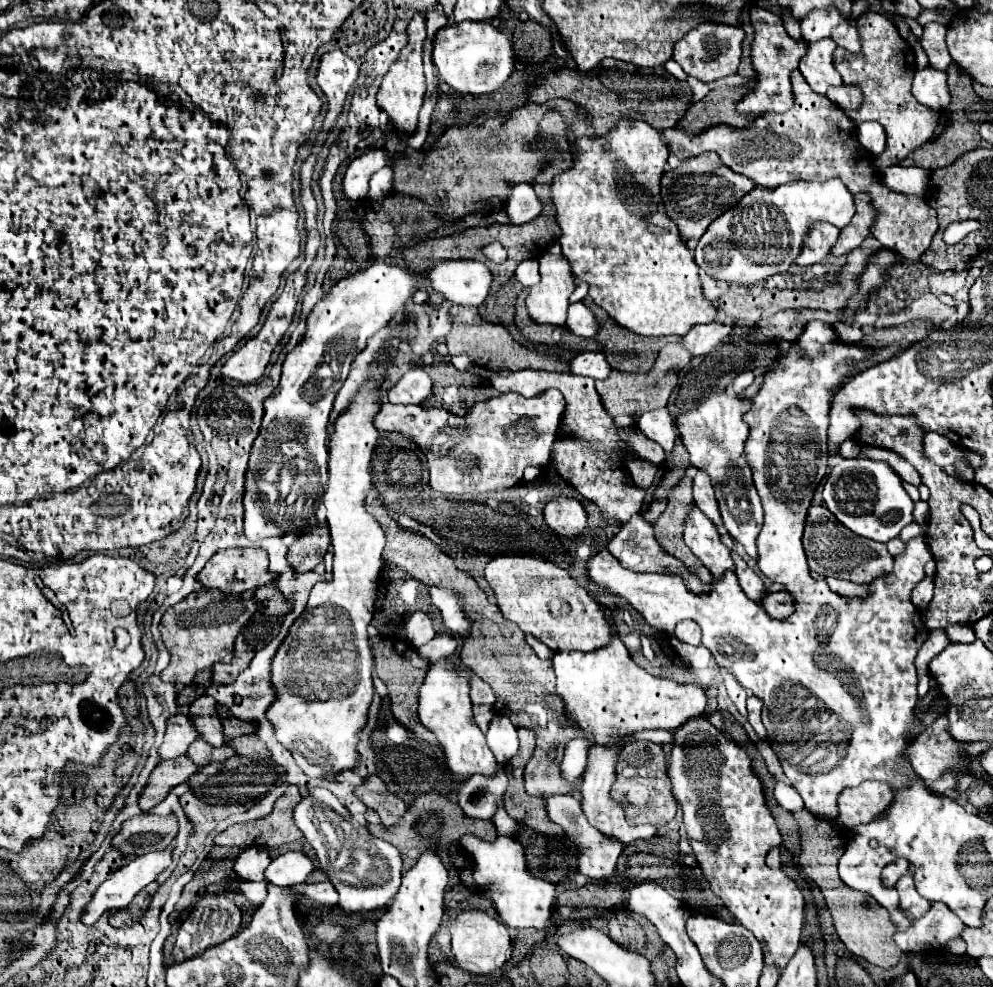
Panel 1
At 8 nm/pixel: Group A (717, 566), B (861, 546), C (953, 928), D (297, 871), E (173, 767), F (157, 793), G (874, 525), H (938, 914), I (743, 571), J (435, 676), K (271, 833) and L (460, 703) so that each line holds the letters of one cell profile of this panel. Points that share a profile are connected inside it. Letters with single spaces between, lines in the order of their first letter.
A
B
C H
D
E F
G
I
J L
K

